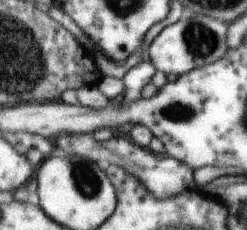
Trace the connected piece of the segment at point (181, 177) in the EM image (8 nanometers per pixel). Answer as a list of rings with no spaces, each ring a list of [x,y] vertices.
[[[70,134],[70,136],[59,136],[53,141],[55,146],[61,147],[68,155],[75,154],[82,158],[88,158],[94,162],[106,160],[110,165],[120,166],[124,168],[126,172],[130,172],[133,178],[140,178],[148,192],[156,195],[156,198],[160,200],[166,200],[166,198],[172,198],[184,190],[190,190],[196,186],[194,182],[194,172],[188,164],[180,162],[177,158],[168,156],[167,158],[158,158],[158,156],[152,156],[150,149],[137,145],[132,138],[126,138],[126,136],[112,136],[112,138],[106,141],[94,140],[92,134]]]

